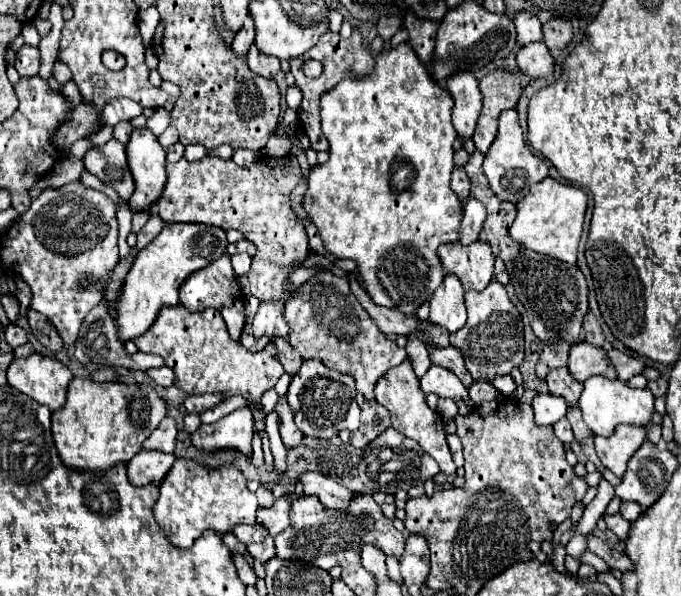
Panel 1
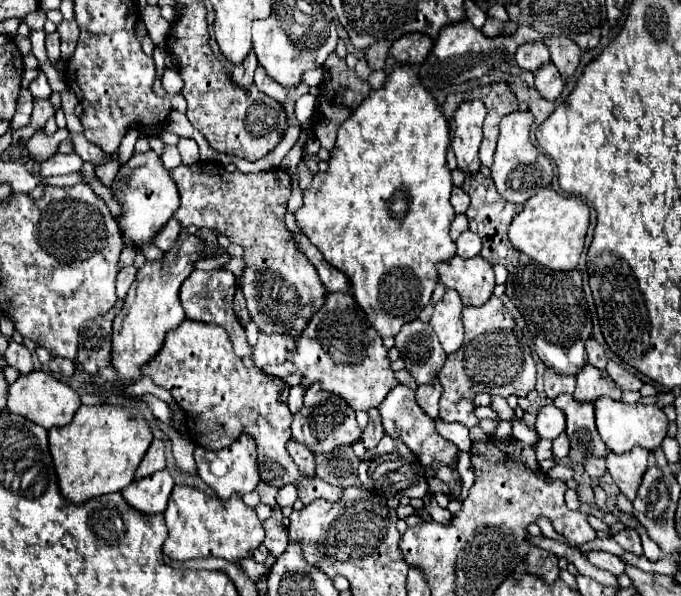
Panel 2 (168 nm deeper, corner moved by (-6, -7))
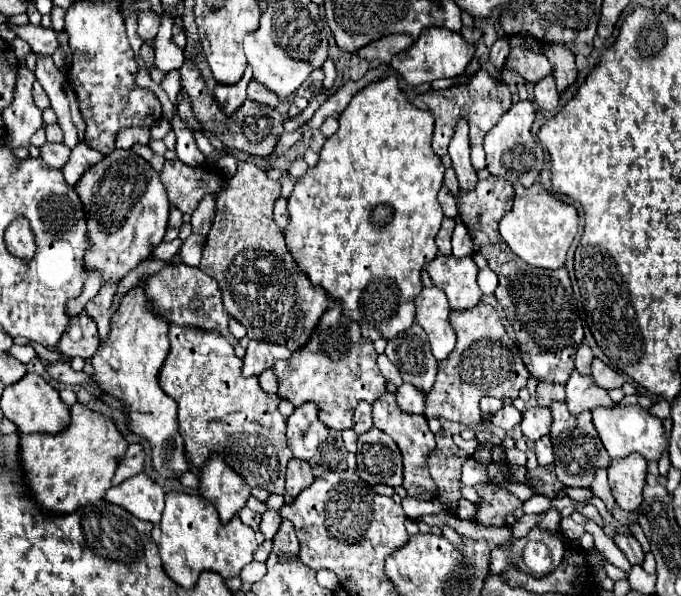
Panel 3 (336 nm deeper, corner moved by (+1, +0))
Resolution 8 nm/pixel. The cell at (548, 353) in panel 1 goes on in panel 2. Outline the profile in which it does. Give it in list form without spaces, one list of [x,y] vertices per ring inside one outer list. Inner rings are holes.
[[[545,368],[545,372],[543,372],[543,388],[545,388],[545,394],[551,400],[555,396],[559,396],[561,392],[573,394],[573,390],[575,390],[575,376],[563,376],[563,374],[557,374],[551,368]]]

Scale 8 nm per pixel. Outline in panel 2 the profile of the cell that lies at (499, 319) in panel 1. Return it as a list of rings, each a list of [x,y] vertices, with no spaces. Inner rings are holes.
[[[491,296],[479,308],[463,308],[463,322],[465,342],[457,352],[447,356],[447,362],[437,376],[443,384],[439,416],[445,422],[459,422],[471,428],[479,422],[473,414],[473,396],[479,392],[501,394],[503,398],[511,394],[527,396],[529,390],[535,388],[535,362],[515,318],[497,296]]]

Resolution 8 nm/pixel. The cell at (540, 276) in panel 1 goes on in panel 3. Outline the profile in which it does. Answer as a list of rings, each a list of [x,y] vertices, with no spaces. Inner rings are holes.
[[[500,177],[478,181],[474,191],[460,191],[458,205],[462,209],[462,221],[474,241],[474,251],[488,259],[488,267],[498,275],[498,287],[494,291],[498,303],[504,309],[506,319],[512,323],[522,361],[536,381],[566,385],[572,369],[572,361],[578,345],[584,339],[582,321],[572,297],[572,285],[566,267],[556,271],[536,269],[520,257],[516,257],[508,245],[504,245],[498,223],[512,209],[512,185]]]

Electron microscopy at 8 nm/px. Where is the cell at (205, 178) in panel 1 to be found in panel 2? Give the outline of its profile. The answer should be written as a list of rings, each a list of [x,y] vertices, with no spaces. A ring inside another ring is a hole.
[[[197,162],[193,166],[177,166],[171,170],[171,176],[179,188],[181,206],[173,214],[175,220],[183,228],[197,226],[197,228],[211,228],[219,230],[229,236],[233,244],[241,244],[245,248],[245,262],[247,272],[241,276],[243,296],[247,300],[247,308],[251,318],[255,320],[257,328],[261,332],[279,332],[279,334],[291,334],[293,338],[303,332],[307,326],[307,320],[313,316],[313,312],[323,304],[323,296],[327,294],[325,286],[319,280],[319,274],[315,266],[309,262],[309,258],[297,248],[291,232],[285,226],[285,212],[287,212],[287,200],[291,196],[291,176],[283,168],[269,170],[269,172],[257,172],[257,174],[245,174],[245,172],[227,172],[221,166],[209,164],[209,162]]]

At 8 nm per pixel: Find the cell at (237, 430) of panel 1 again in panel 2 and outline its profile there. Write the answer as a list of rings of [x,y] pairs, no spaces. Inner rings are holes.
[[[249,434],[239,436],[233,444],[221,448],[221,450],[203,450],[195,446],[195,462],[197,462],[197,472],[205,484],[209,484],[219,498],[227,500],[233,494],[247,494],[255,490],[259,482],[259,464],[257,464],[257,444]]]

